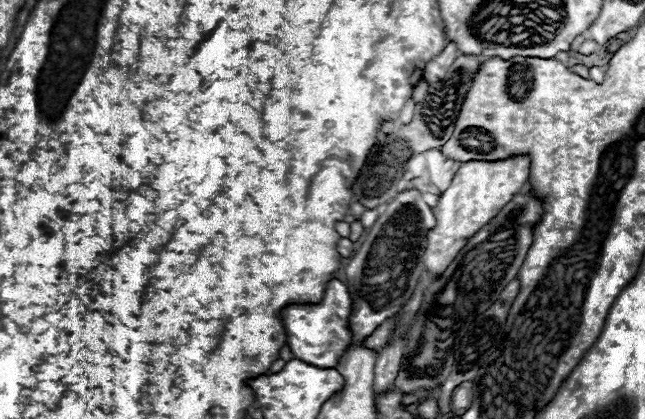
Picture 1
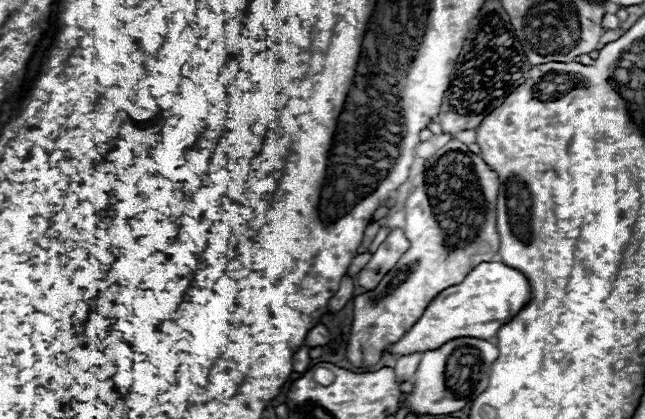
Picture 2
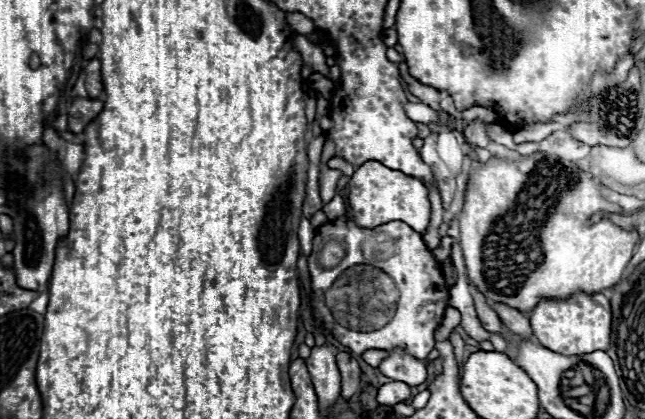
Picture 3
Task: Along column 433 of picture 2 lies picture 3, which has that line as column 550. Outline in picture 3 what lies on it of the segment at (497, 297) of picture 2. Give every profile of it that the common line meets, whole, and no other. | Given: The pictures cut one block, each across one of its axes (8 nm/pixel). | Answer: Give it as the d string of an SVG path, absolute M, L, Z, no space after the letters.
M574 294L566 300L542 300L530 312L530 324L534 336L540 340L542 346L550 348L552 352L564 356L582 356L596 350L608 350L610 346L610 330L612 330L612 310L610 300L604 294Z

